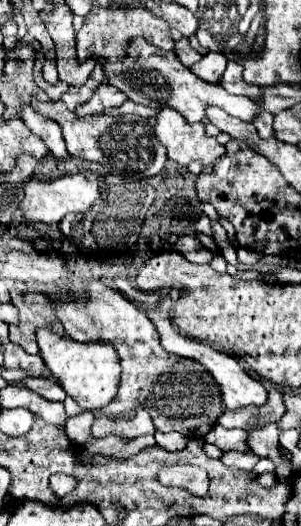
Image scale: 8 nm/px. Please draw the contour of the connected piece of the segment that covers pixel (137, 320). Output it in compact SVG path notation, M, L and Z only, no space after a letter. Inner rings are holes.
M87 275L83 289L81 291L77 289L77 297L75 289L71 289L65 295L47 295L47 297L53 301L55 313L71 339L75 341L105 339L113 345L113 349L119 355L121 361L119 395L115 395L115 401L111 401L111 405L95 411L97 415L99 413L131 415L139 403L149 411L155 429L161 433L179 431L185 437L193 439L205 437L211 431L223 405L215 381L211 379L209 373L205 373L205 369L199 363L167 353L161 347L155 325L149 321L143 309L127 301L119 291L105 285L101 279Z

